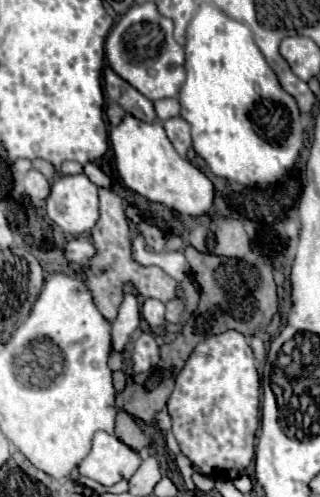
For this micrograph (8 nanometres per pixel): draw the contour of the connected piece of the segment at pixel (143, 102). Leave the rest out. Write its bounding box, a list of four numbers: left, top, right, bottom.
[104,66,158,122]

